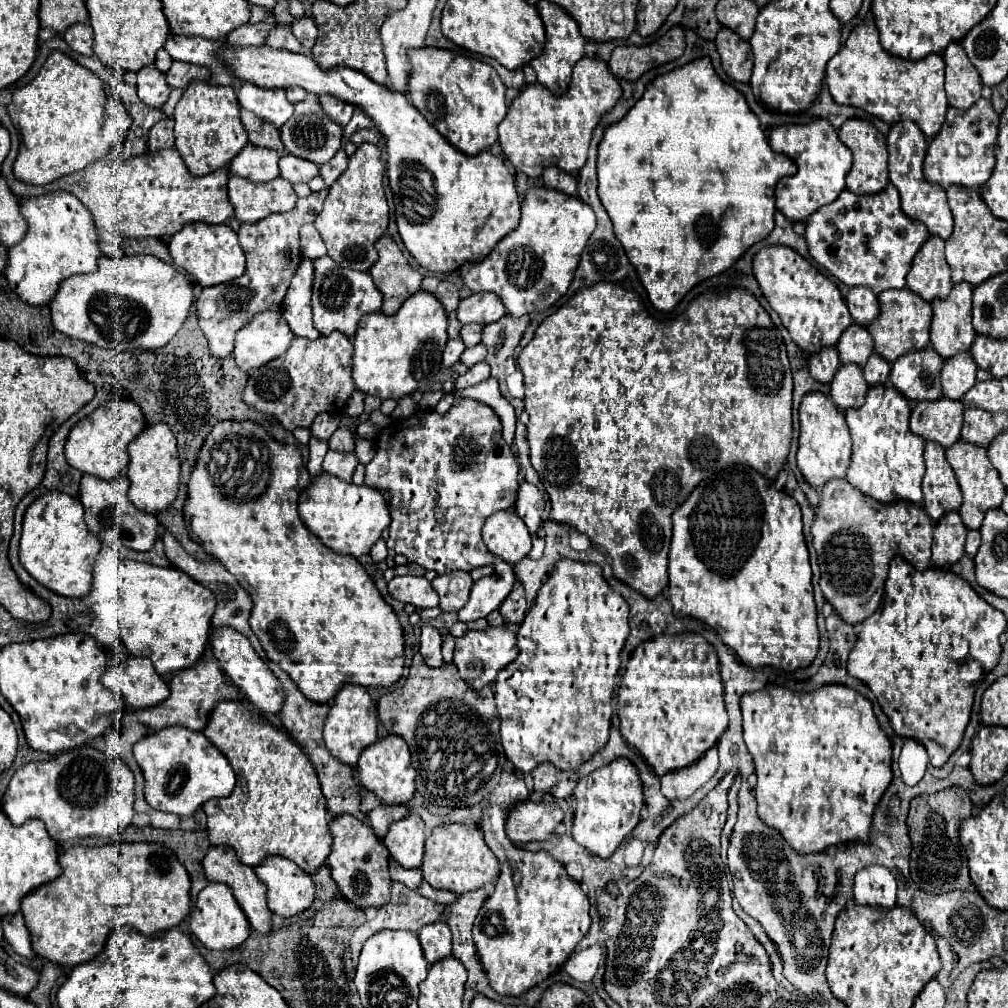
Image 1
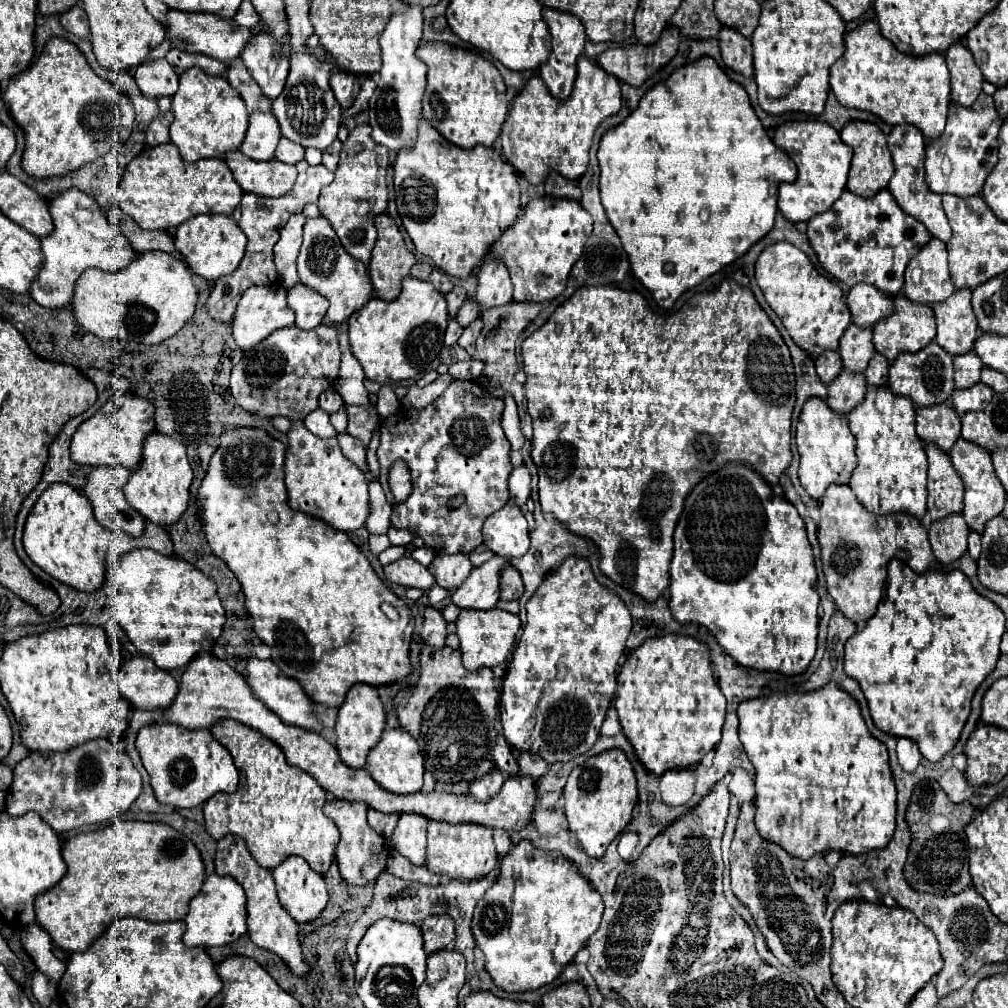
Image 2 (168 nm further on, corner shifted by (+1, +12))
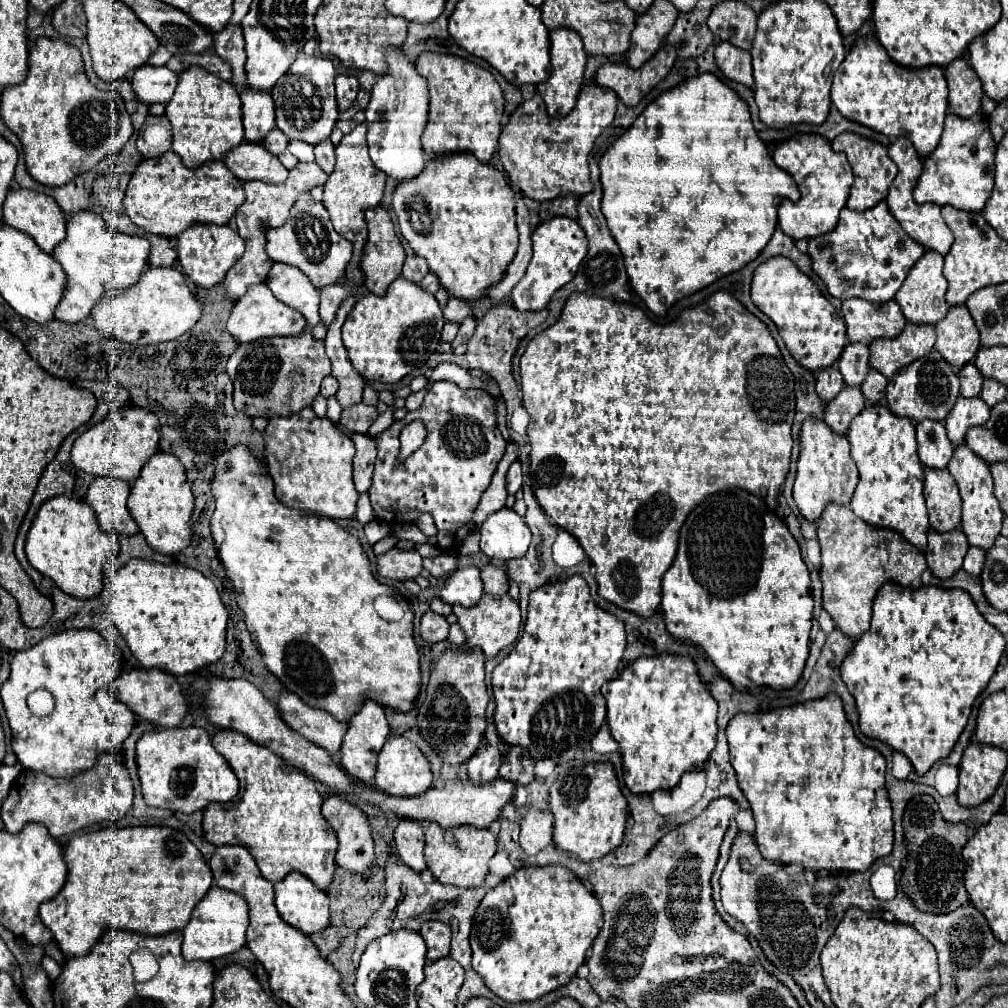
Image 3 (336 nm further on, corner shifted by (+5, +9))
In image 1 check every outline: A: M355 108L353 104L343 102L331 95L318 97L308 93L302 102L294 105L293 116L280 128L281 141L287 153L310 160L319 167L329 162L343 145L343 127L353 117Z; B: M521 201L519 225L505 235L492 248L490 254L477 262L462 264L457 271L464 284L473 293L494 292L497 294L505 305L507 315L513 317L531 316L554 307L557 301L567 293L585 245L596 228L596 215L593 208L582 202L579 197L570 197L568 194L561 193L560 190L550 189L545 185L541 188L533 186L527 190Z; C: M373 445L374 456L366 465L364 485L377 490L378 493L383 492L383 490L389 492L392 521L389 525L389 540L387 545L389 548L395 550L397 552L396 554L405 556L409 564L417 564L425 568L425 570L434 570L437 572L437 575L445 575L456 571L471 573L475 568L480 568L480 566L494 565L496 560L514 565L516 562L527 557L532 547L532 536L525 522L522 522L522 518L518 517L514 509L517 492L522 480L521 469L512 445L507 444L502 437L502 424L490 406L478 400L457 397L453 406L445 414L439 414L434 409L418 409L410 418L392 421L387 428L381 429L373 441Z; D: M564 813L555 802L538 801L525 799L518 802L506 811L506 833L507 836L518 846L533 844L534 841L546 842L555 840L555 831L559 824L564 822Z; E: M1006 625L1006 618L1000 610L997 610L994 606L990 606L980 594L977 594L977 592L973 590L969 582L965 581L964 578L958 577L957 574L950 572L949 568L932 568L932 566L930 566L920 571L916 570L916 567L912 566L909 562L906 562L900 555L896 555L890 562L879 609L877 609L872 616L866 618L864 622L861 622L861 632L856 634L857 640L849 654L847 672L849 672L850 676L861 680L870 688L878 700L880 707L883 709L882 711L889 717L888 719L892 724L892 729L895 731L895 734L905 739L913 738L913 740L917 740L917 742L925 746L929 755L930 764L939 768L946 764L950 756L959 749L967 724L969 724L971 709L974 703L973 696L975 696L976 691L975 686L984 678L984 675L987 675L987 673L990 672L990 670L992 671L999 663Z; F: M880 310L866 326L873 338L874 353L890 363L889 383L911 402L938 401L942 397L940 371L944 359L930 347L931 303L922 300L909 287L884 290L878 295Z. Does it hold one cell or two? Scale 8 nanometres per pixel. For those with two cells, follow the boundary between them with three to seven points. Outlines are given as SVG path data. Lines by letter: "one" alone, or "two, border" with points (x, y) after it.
A: two, border (318, 97), (317, 99), (323, 112), (342, 127)
B: one
C: two, border (513, 509), (504, 509), (493, 513), (484, 522), (481, 529), (482, 541), (497, 559)
D: one
E: one
F: two, border (928, 346), (916, 350), (908, 350), (890, 363)

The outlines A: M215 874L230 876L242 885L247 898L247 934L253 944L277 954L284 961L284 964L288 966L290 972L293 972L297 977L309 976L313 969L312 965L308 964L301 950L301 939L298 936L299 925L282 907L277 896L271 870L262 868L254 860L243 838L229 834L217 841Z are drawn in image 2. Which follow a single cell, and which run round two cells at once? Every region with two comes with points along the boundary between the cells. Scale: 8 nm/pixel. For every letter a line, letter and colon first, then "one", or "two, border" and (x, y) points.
A: one

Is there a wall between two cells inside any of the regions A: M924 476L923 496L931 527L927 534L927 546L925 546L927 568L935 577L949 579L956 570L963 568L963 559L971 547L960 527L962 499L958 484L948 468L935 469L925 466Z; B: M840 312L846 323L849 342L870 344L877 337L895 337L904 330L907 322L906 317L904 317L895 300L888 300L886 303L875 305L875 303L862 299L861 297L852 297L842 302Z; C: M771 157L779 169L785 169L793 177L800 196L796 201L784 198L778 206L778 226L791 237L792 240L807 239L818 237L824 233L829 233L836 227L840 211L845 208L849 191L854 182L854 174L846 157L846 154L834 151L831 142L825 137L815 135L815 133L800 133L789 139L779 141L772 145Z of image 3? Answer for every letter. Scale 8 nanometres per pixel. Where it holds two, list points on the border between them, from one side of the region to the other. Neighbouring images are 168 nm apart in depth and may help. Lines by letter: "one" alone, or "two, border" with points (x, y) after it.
A: two, border (959, 527), (956, 526), (943, 532), (935, 529), (931, 530)
B: one
C: one

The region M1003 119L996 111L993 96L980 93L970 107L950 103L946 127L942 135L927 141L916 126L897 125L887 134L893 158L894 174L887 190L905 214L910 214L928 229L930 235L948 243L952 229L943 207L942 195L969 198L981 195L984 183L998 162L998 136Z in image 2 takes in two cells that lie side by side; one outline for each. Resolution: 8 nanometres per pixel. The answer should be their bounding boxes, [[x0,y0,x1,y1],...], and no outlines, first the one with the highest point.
[[925,93,1002,198],[887,124,952,243]]

